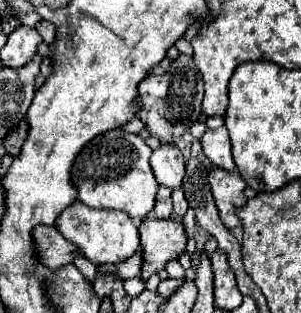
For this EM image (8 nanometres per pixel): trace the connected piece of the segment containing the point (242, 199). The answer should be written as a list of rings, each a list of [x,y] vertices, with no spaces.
[[[211,169],[209,183],[211,183],[211,191],[219,209],[219,217],[225,223],[225,227],[229,229],[239,227],[241,219],[237,217],[237,211],[241,209],[241,205],[247,203],[245,181],[239,177],[239,173]]]

